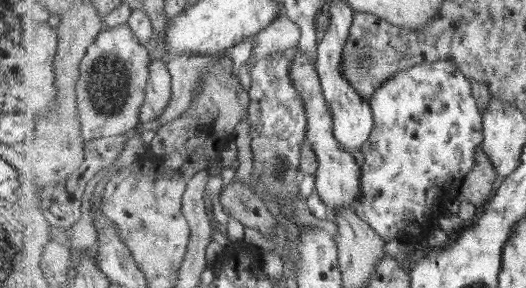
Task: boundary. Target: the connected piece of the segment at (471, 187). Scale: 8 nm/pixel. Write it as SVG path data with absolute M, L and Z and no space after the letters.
M483 147L478 148L476 167L468 173L467 177L464 177L458 199L461 203L470 202L482 210L486 203L492 199L492 195L495 195L492 187L498 181L498 172L491 158L485 155Z

